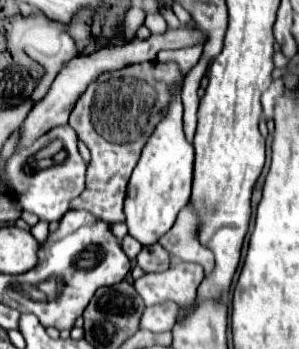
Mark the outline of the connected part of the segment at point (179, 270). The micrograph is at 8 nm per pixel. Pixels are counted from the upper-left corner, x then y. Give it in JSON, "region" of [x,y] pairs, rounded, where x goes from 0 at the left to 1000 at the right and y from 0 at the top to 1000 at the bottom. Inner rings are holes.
{"region":[[[595,748],[542,782],[488,782],[448,805],[448,822],[495,880],[548,862],[589,862],[602,880],[629,880],[656,862],[676,799],[682,771],[662,754]]]}

